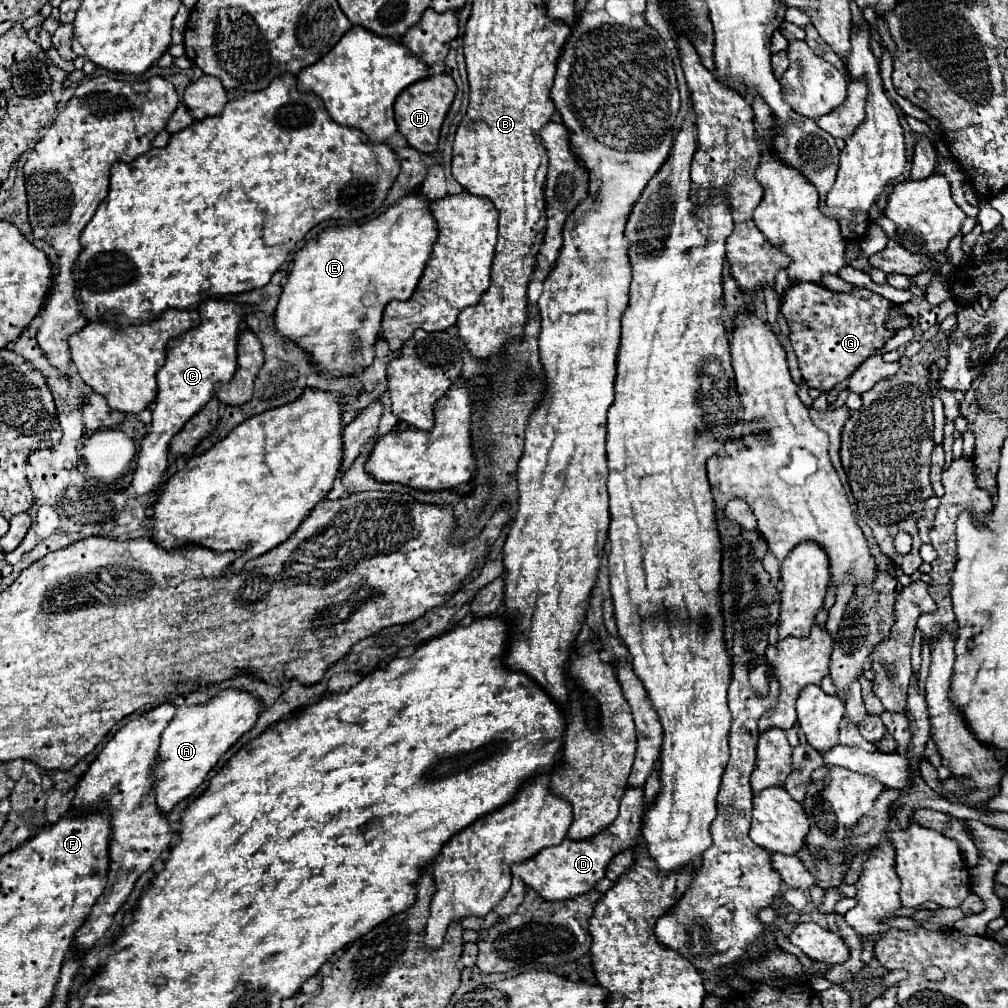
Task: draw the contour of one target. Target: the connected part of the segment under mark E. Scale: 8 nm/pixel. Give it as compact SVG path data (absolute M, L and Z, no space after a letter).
M411 193L407 197L403 197L401 201L397 201L395 205L391 205L383 215L379 215L377 219L365 223L365 225L351 225L351 227L331 227L331 229L325 229L321 231L315 239L307 241L303 245L303 249L299 253L295 253L295 259L293 259L293 269L289 271L289 277L287 277L287 285L283 287L283 293L281 293L281 299L279 299L279 305L277 305L277 311L275 311L275 327L277 327L277 333L281 337L287 337L291 339L293 343L297 343L297 347L301 347L309 357L311 357L311 363L315 365L315 371L319 375L325 375L329 379L337 379L337 377L349 377L349 375L355 375L357 369L365 369L369 367L369 363L373 363L373 345L377 343L377 339L381 337L381 315L383 315L383 309L389 301L393 299L399 299L399 301L407 301L421 275L423 275L423 269L425 269L425 263L429 261L431 257L431 247L437 239L437 223L433 219L433 215L429 213L429 203L425 199L421 199L419 193Z

